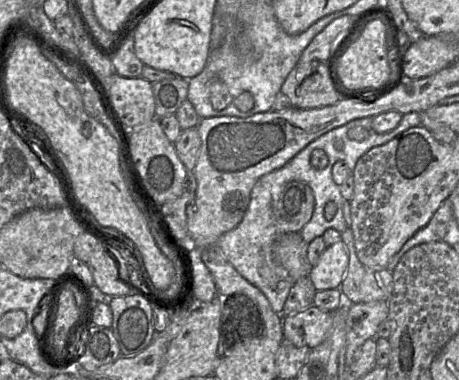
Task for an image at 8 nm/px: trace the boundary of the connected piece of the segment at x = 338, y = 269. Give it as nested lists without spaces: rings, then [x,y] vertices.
[[[340,240],[324,250],[309,276],[317,291],[339,289],[347,268],[348,253]]]

